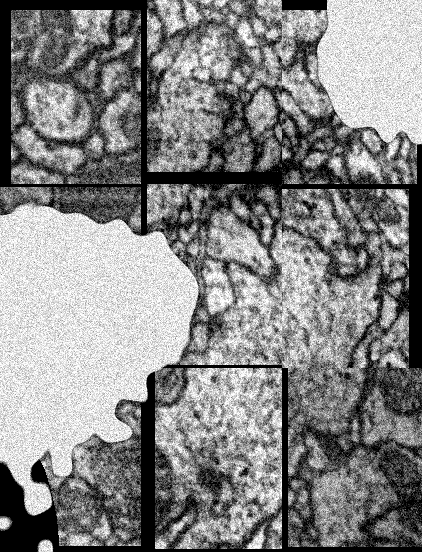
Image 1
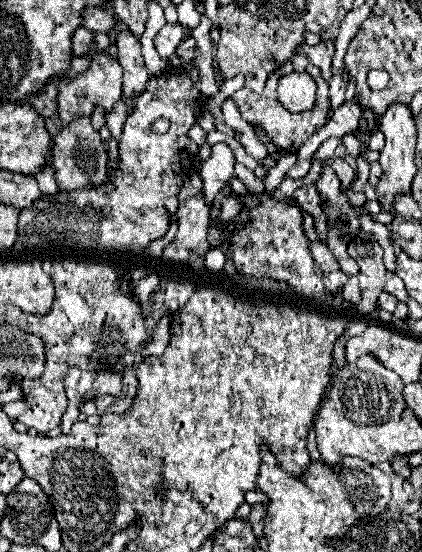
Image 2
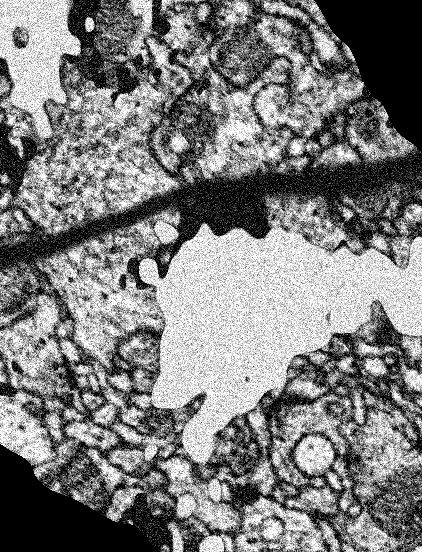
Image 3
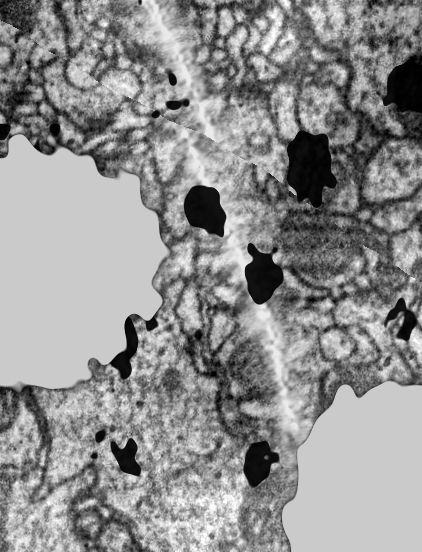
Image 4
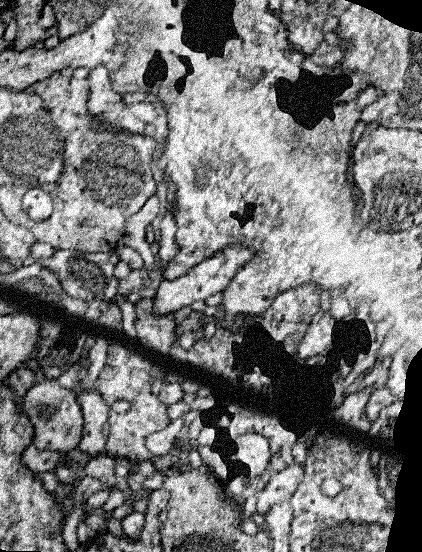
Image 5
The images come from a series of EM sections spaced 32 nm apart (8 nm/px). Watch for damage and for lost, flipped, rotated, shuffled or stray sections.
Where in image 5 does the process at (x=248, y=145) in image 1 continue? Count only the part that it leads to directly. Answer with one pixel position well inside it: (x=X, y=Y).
(x=156, y=333)

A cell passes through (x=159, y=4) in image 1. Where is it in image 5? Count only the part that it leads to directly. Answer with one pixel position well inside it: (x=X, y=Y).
(x=93, y=441)

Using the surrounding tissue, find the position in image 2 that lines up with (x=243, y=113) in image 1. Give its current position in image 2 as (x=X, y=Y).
(x=201, y=168)

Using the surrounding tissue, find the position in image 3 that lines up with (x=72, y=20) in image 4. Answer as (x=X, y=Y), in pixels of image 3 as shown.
(x=338, y=536)

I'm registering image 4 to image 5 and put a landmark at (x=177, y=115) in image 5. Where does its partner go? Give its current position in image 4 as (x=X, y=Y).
(x=209, y=425)

